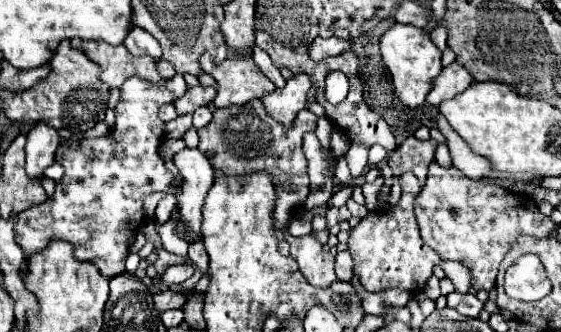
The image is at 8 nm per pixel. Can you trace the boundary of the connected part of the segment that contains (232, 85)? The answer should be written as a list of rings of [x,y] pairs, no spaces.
[[[202,54],[200,66],[218,82],[218,94],[214,98],[216,108],[246,104],[252,98],[262,98],[266,92],[274,90],[274,84],[262,74],[250,56],[236,56],[222,64],[214,64],[210,54]]]

